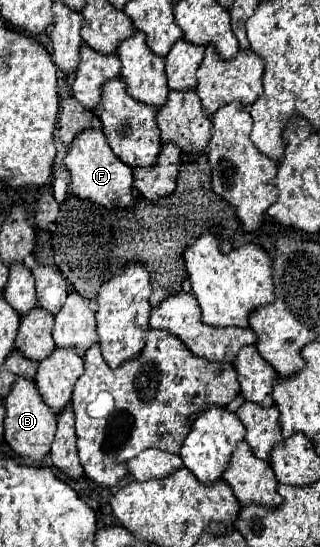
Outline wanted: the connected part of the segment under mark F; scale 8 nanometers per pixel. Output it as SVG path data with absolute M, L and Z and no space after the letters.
M102 130L80 132L70 144L70 152L64 158L66 168L72 174L72 192L104 210L130 210L134 208L134 176L132 168L126 166L108 146Z

